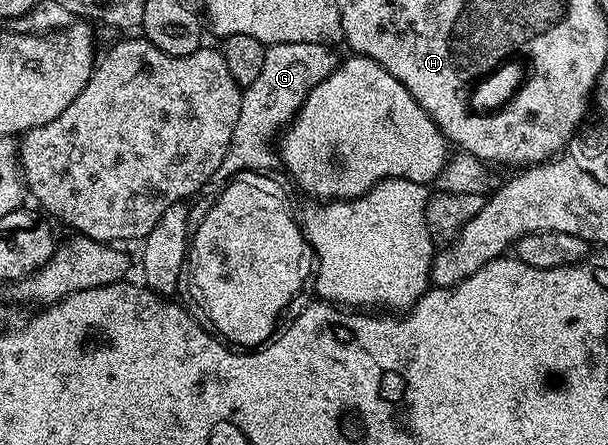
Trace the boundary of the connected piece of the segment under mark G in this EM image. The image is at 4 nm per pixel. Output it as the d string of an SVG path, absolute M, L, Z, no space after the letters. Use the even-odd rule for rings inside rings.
M278 43L267 46L262 72L240 94L238 123L234 123L234 135L230 139L226 159L222 159L222 167L218 167L216 172L217 182L227 183L237 173L245 171L268 171L272 164L277 164L278 153L274 142L281 130L291 126L306 95L310 95L313 87L336 68L338 57L332 52L329 46L318 43Z

